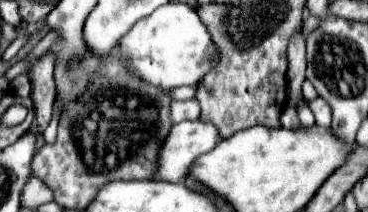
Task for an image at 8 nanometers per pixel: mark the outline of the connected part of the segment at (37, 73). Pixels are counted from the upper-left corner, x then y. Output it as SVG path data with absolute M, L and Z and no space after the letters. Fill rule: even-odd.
M47 52L41 58L37 58L31 66L31 82L33 82L33 104L37 114L37 126L39 132L43 132L51 120L51 108L55 100L55 52Z

